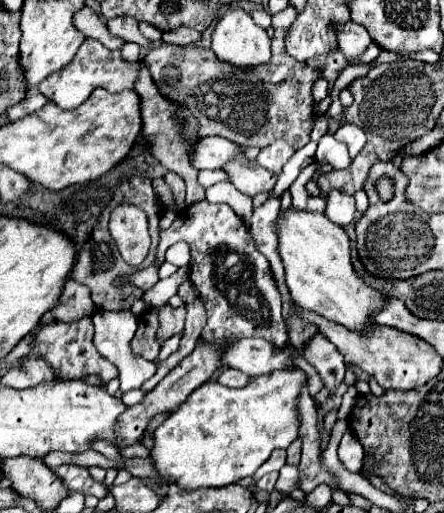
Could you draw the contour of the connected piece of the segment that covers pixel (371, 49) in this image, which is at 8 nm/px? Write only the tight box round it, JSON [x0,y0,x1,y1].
[346,42,382,66]

